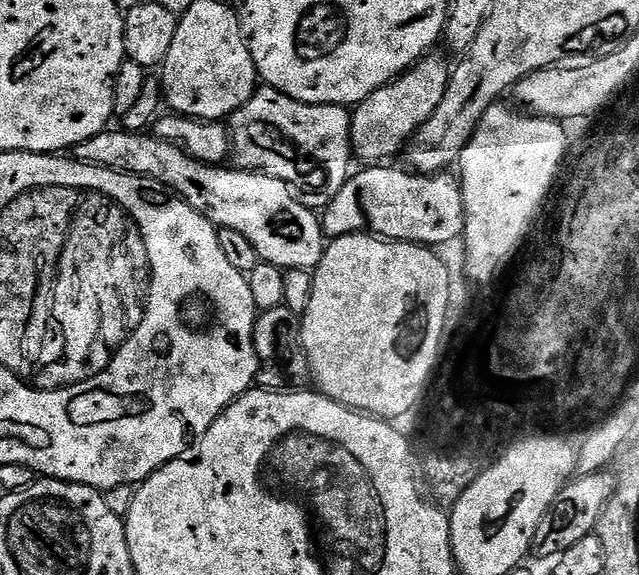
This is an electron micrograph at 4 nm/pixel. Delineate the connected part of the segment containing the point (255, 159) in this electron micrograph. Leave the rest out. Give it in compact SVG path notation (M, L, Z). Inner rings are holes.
M267 86L257 87L256 93L244 103L242 107L232 117L230 117L230 131L232 134L232 150L230 160L233 165L241 172L261 172L267 176L278 178L282 182L286 182L293 189L301 190L305 188L308 193L302 196L306 207L313 210L323 210L328 207L328 203L338 194L338 190L342 190L342 186L348 180L350 169L348 163L353 163L354 153L352 150L352 117L347 107L338 104L303 104L294 98L290 98L286 94L282 94L276 88Z

